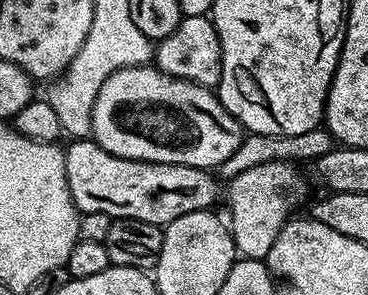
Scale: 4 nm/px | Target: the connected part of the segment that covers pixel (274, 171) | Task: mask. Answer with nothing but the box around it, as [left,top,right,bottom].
[225,160,310,261]

